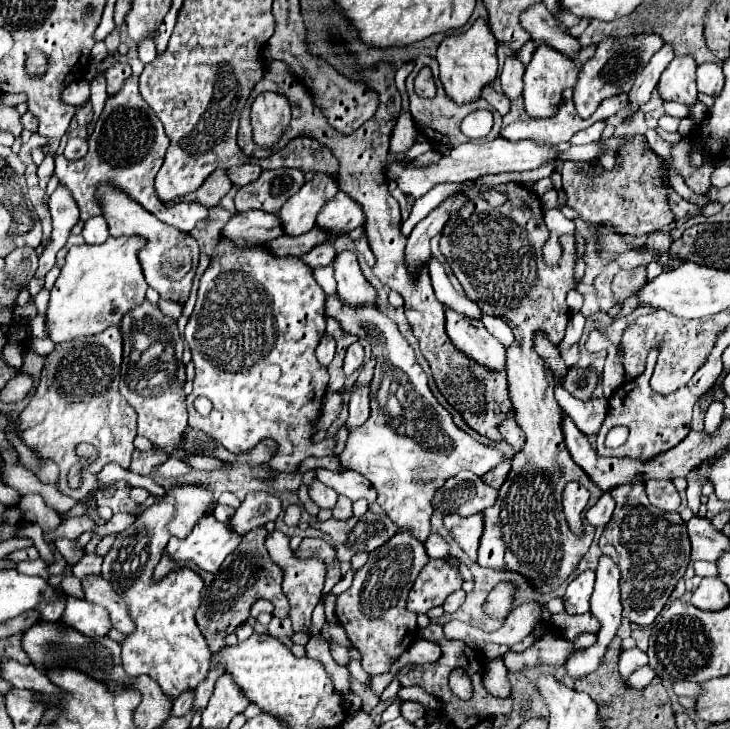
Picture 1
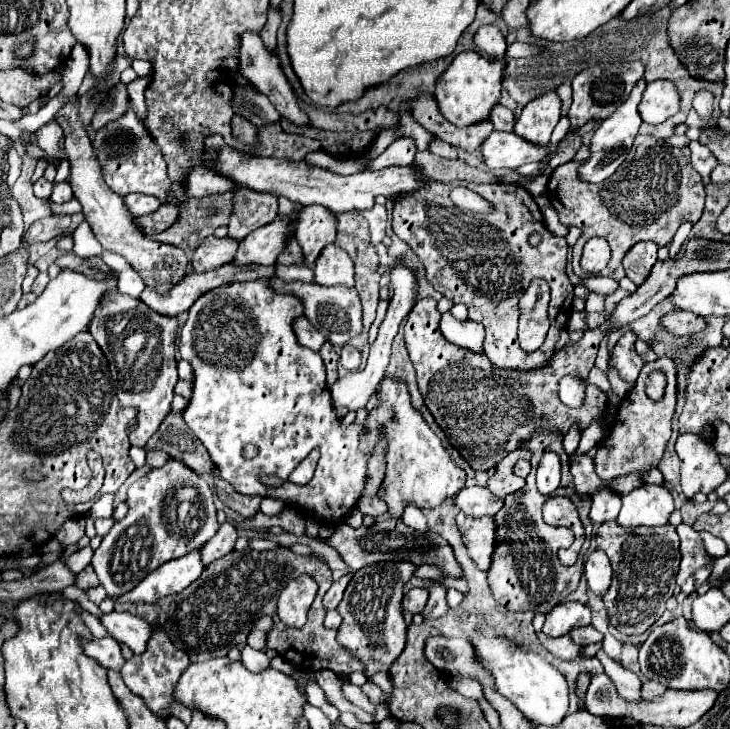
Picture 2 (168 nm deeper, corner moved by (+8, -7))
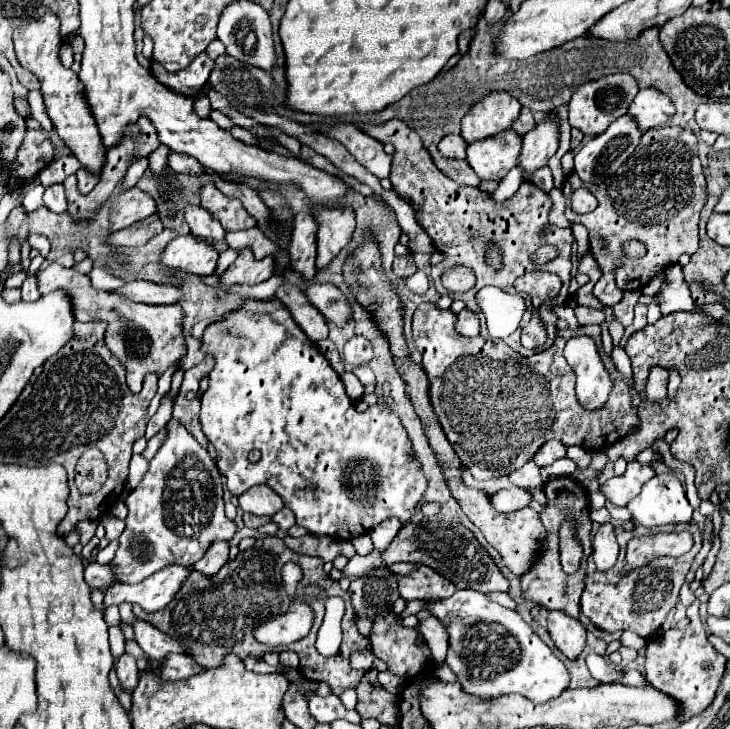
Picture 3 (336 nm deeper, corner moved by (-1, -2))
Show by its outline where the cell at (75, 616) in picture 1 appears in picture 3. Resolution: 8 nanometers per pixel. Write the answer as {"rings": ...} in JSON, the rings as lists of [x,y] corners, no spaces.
{"rings":[[[124,654],[120,662],[116,664],[116,672],[120,678],[120,686],[124,692],[132,692],[138,686],[138,668],[136,668],[136,658],[132,654]]]}

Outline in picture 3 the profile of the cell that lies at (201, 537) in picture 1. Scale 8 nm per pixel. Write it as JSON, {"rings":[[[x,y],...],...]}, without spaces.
{"rings":[[[166,566],[158,574],[152,574],[150,578],[138,582],[138,584],[114,584],[104,594],[104,606],[112,604],[138,604],[146,612],[160,610],[162,606],[170,604],[174,594],[178,592],[178,586],[182,580],[186,580],[186,574],[190,574],[192,568],[184,566]]]}

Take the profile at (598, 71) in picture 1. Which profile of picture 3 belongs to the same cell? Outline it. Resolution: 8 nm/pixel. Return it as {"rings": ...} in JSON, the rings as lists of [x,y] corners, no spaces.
{"rings":[[[612,74],[610,78],[600,78],[594,82],[586,82],[586,86],[578,86],[568,104],[568,122],[572,128],[578,128],[584,136],[602,134],[614,120],[626,114],[630,102],[638,94],[638,86],[634,86],[632,78],[626,74]]]}

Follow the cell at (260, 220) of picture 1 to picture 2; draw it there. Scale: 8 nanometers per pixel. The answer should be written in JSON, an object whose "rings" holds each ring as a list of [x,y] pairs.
{"rings":[[[215,235],[205,237],[193,255],[195,271],[211,271],[233,261],[237,253],[237,245],[239,245],[237,239],[229,239],[229,237],[219,239]]]}

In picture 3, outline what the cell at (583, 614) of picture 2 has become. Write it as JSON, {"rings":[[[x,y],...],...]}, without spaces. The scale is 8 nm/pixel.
{"rings":[[[558,610],[548,614],[548,634],[568,660],[576,660],[586,646],[586,626]]]}

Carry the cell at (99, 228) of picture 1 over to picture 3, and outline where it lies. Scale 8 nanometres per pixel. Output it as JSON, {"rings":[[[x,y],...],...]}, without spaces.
{"rings":[[[93,268],[89,273],[89,277],[92,286],[99,290],[113,290],[126,284],[125,281],[111,276],[101,268]]]}

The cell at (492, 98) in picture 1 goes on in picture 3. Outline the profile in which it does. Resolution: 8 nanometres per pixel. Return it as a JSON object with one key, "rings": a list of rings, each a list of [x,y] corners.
{"rings":[[[522,108],[520,118],[518,118],[518,122],[514,122],[512,130],[514,130],[518,136],[524,136],[524,134],[530,132],[534,126],[536,126],[536,122],[534,122],[534,118],[532,118],[532,112],[526,110],[526,108]]]}

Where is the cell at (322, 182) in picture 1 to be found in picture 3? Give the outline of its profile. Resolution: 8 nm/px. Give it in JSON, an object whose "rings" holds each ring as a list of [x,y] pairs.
{"rings":[[[250,250],[238,254],[238,258],[230,264],[226,274],[220,278],[220,286],[226,292],[234,284],[260,284],[272,276],[274,260],[268,256],[264,260],[256,260]]]}

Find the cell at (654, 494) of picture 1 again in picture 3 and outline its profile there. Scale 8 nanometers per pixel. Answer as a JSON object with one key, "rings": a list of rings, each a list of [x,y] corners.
{"rings":[[[670,472],[656,474],[646,482],[642,494],[628,502],[628,510],[632,512],[632,520],[646,528],[690,522],[694,512],[686,500],[682,482]]]}

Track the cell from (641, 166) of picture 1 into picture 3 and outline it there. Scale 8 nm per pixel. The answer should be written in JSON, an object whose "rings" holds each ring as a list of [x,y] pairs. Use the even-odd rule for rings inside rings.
{"rings":[[[664,126],[664,128],[652,128],[646,130],[640,138],[638,148],[628,156],[624,166],[620,166],[616,178],[604,180],[600,184],[584,184],[576,172],[572,172],[564,182],[564,198],[566,198],[566,218],[570,222],[580,222],[586,226],[590,236],[590,252],[594,260],[598,262],[602,272],[612,272],[614,260],[620,258],[624,262],[622,268],[616,270],[616,282],[620,290],[642,290],[660,270],[678,264],[682,254],[692,256],[698,250],[698,216],[702,206],[706,204],[706,180],[702,174],[700,158],[698,158],[698,138],[692,134],[692,130],[684,130],[680,126]],[[586,186],[596,198],[598,208],[590,214],[574,214],[570,208],[570,196],[576,188]],[[628,240],[638,240],[646,246],[646,256],[632,260],[624,254],[624,244]]]}

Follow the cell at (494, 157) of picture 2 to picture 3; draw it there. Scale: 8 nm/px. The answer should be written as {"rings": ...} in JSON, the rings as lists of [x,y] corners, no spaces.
{"rings":[[[514,130],[498,134],[498,138],[486,138],[486,142],[474,142],[466,148],[466,162],[482,180],[500,182],[518,160],[522,138]]]}

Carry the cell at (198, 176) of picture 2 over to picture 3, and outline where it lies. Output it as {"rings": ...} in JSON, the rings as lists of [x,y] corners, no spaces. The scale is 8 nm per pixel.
{"rings":[[[170,152],[168,154],[168,168],[172,168],[172,172],[176,174],[188,174],[188,176],[198,176],[202,178],[202,166],[196,158],[190,158],[188,154],[178,154],[178,152]]]}

